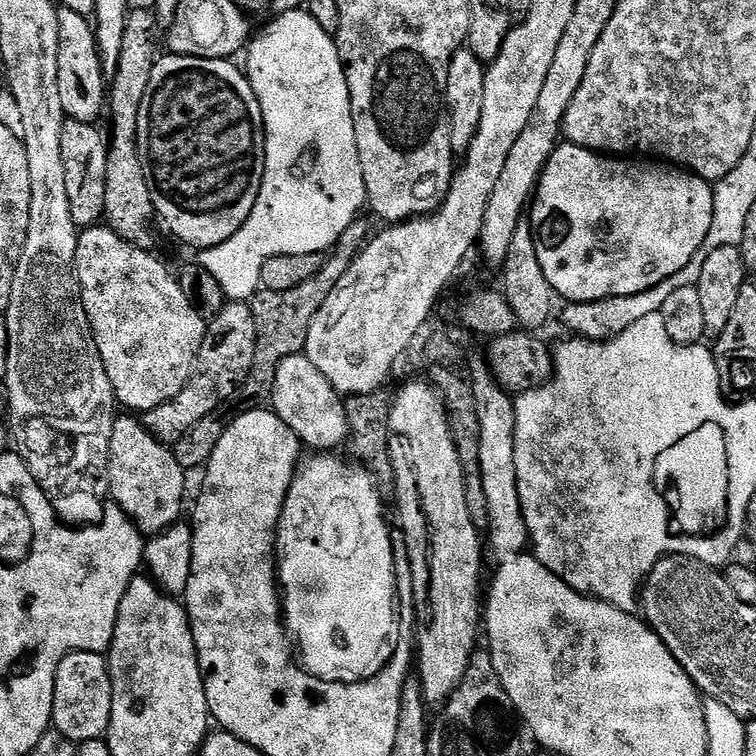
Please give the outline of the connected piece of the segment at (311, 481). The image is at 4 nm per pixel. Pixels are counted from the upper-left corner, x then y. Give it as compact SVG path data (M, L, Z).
M312 454L309 460L307 457L297 467L296 477L292 479L280 515L280 526L276 531L276 552L284 555L284 592L288 592L288 624L292 624L292 632L296 632L300 648L304 648L304 664L308 664L312 672L328 672L328 676L336 676L336 672L368 672L368 668L376 668L376 664L380 664L380 660L376 660L376 652L380 652L380 644L384 644L384 636L388 636L388 628L392 628L392 580L398 569L396 552L392 549L392 532L388 529L384 504L380 501L382 493L376 487L372 473L363 464L351 459L343 460L336 455L340 454Z

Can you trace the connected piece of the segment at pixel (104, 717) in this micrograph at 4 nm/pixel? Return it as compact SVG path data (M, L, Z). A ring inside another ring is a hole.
M80 654L65 659L54 682L52 724L73 742L101 739L112 713L112 683L105 661L96 658L92 668L84 668L84 660Z

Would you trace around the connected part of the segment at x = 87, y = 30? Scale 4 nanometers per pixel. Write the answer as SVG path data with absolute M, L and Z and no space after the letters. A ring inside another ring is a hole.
M57 7L58 14L58 95L62 101L62 113L69 120L96 124L106 108L106 72L100 61L100 48L96 45L96 32L92 24L80 12L72 8Z

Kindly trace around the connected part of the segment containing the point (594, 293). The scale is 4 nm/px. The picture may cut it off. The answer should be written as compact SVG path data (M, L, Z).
M561 143L552 151L552 156L544 165L544 172L540 176L540 183L536 185L534 199L530 204L530 219L532 229L536 232L536 249L538 262L542 262L542 270L546 274L546 282L550 282L553 293L557 297L565 296L565 301L595 302L605 300L611 296L633 296L649 292L654 286L666 282L672 276L679 277L693 263L696 255L701 255L706 234L710 234L710 224L714 222L714 188L709 181L701 176L687 171L679 166L667 162L645 162L640 158L613 158L608 154L592 152L577 144Z

